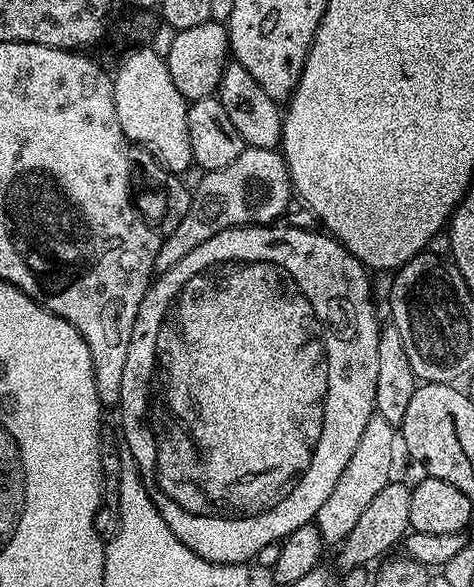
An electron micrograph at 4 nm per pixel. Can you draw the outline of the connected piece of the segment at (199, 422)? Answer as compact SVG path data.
M283 225L232 226L231 229L222 230L220 234L214 234L212 238L205 240L205 244L197 244L197 248L193 248L193 252L189 252L189 256L177 260L177 264L173 264L173 268L162 271L152 281L151 287L147 289L147 295L144 296L139 305L137 320L133 324L133 336L129 340L129 356L125 356L125 376L121 376L119 398L127 398L127 406L121 411L121 417L123 417L121 434L133 452L133 460L139 465L139 474L143 477L145 488L149 492L153 504L157 504L157 512L161 512L161 516L165 520L165 524L169 524L173 536L177 536L177 540L181 540L181 544L185 544L185 548L197 552L197 556L201 556L205 560L221 562L230 566L247 564L258 559L261 548L265 548L265 544L282 543L284 538L288 538L290 534L297 532L297 528L314 523L321 504L325 504L325 499L328 498L329 492L333 492L334 486L337 485L337 479L341 477L341 472L345 472L345 464L349 464L349 456L353 456L353 448L357 448L357 444L361 440L361 432L365 432L365 424L369 424L369 416L375 413L377 340L379 339L381 322L375 319L376 303L373 301L372 279L367 279L369 271L362 262L358 262L330 234L320 232L318 229L315 229L316 231L302 230L299 226Z

